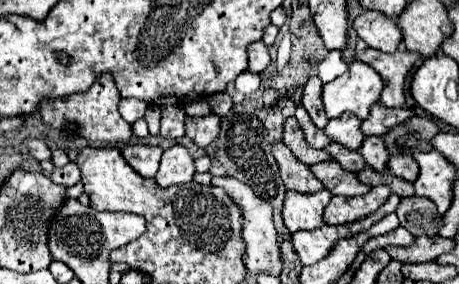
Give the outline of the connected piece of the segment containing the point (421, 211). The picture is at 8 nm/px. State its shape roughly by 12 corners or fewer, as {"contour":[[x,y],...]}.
{"contour":[[401,198],[395,214],[413,236],[435,236],[443,220],[427,198]]}

